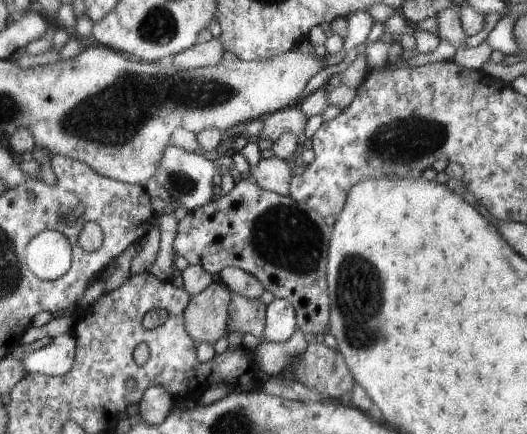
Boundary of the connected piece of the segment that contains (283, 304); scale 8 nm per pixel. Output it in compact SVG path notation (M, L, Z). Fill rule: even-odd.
M276 298L267 306L261 343L285 343L298 329L294 309L288 301Z

